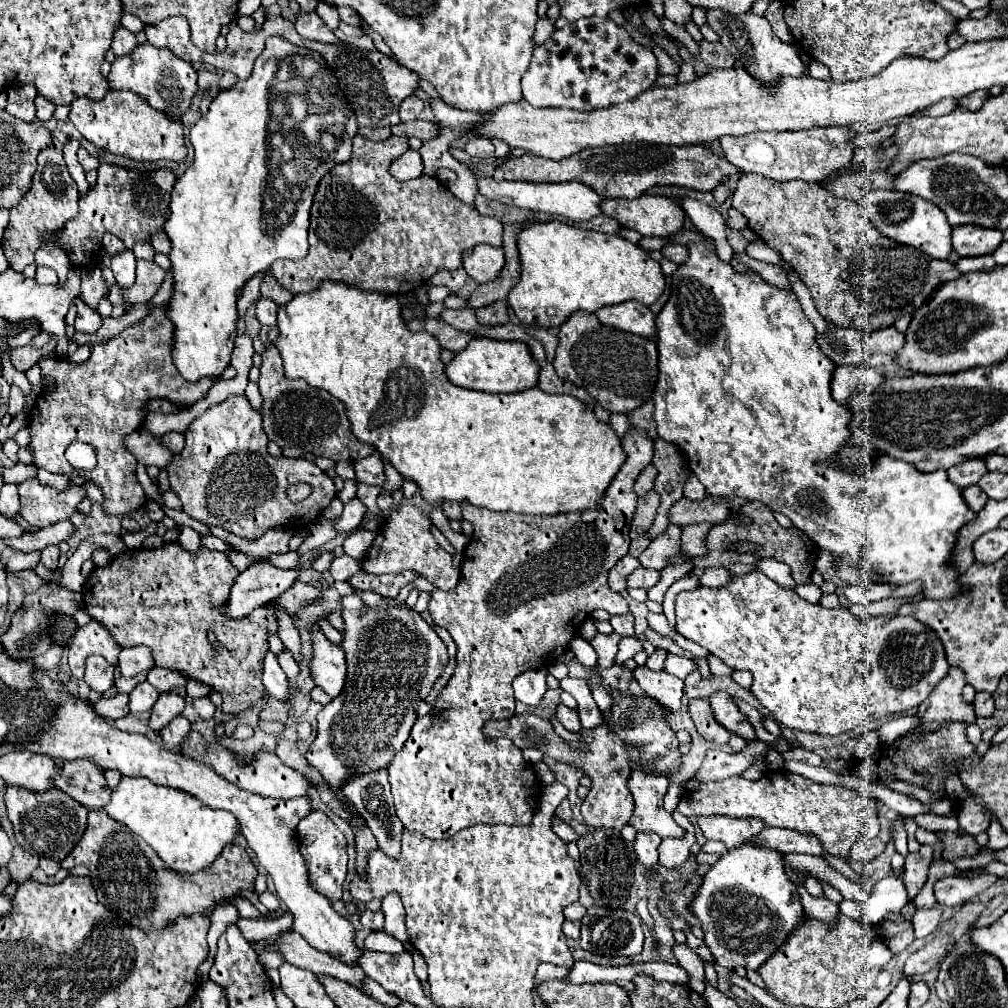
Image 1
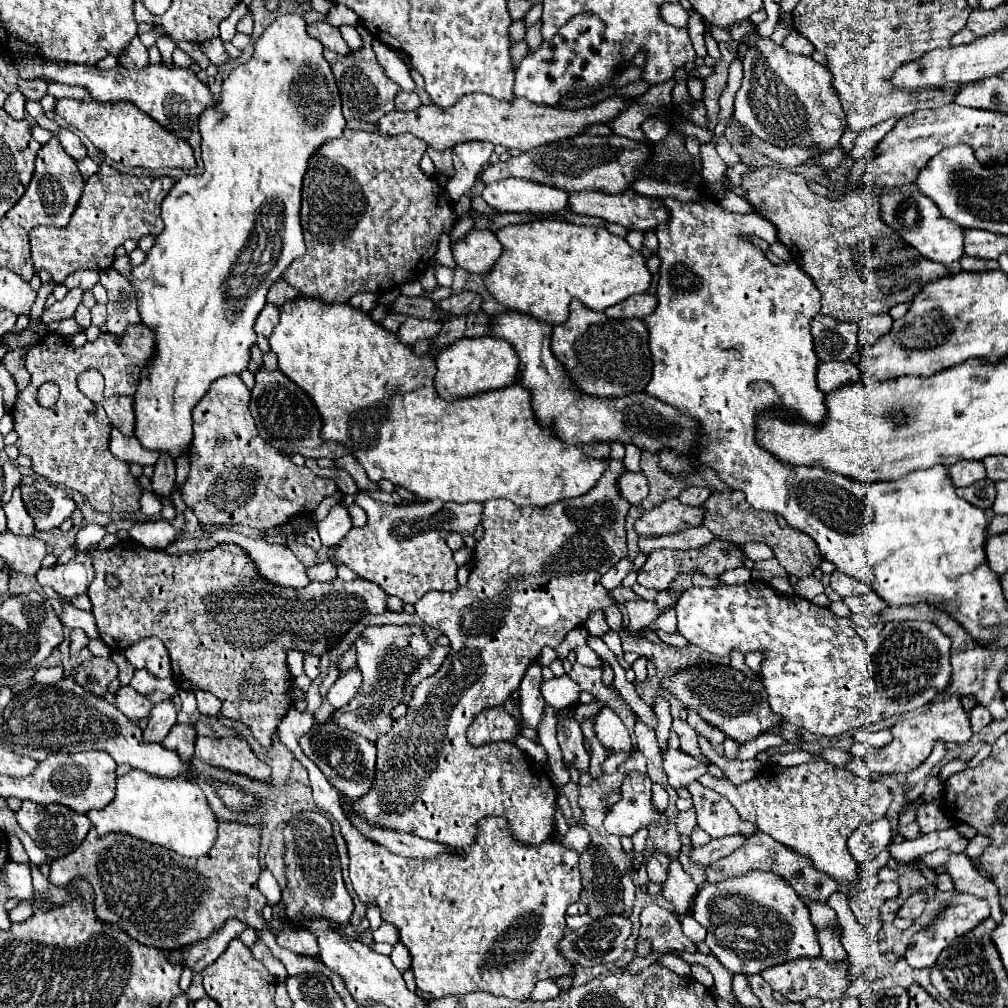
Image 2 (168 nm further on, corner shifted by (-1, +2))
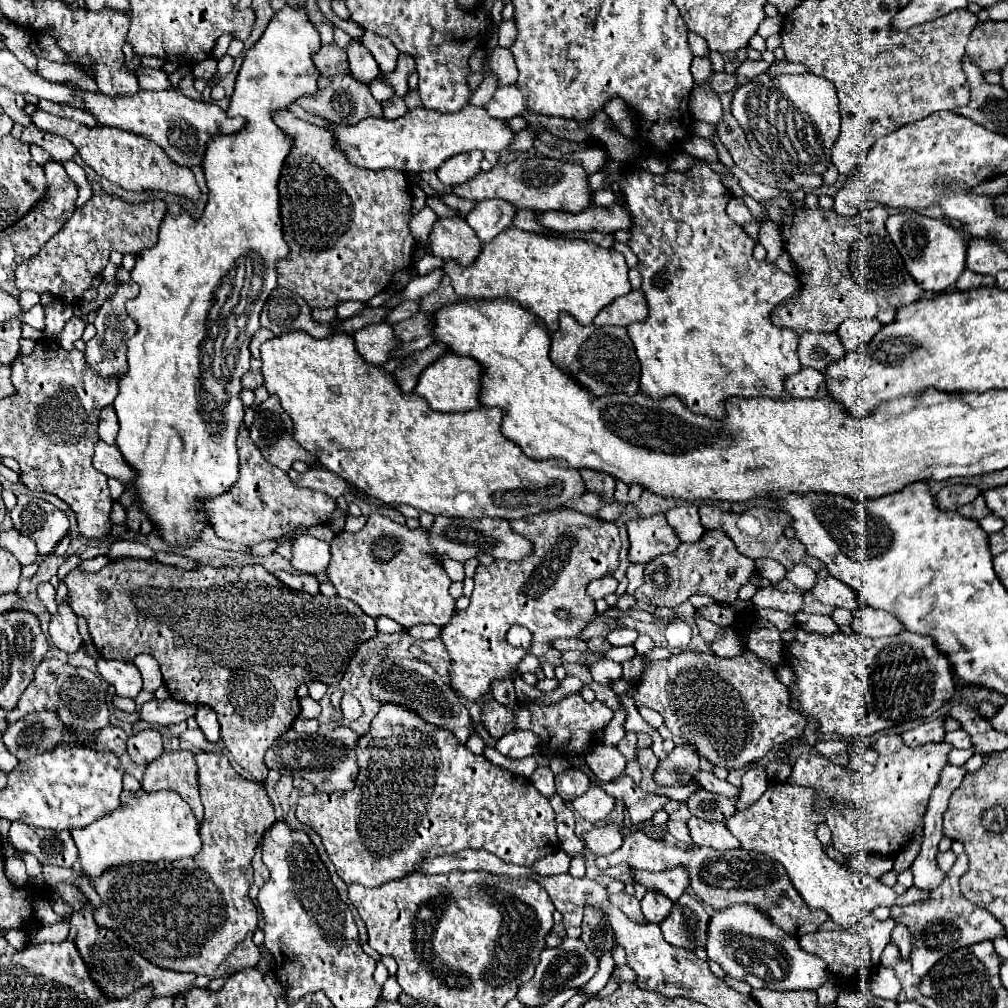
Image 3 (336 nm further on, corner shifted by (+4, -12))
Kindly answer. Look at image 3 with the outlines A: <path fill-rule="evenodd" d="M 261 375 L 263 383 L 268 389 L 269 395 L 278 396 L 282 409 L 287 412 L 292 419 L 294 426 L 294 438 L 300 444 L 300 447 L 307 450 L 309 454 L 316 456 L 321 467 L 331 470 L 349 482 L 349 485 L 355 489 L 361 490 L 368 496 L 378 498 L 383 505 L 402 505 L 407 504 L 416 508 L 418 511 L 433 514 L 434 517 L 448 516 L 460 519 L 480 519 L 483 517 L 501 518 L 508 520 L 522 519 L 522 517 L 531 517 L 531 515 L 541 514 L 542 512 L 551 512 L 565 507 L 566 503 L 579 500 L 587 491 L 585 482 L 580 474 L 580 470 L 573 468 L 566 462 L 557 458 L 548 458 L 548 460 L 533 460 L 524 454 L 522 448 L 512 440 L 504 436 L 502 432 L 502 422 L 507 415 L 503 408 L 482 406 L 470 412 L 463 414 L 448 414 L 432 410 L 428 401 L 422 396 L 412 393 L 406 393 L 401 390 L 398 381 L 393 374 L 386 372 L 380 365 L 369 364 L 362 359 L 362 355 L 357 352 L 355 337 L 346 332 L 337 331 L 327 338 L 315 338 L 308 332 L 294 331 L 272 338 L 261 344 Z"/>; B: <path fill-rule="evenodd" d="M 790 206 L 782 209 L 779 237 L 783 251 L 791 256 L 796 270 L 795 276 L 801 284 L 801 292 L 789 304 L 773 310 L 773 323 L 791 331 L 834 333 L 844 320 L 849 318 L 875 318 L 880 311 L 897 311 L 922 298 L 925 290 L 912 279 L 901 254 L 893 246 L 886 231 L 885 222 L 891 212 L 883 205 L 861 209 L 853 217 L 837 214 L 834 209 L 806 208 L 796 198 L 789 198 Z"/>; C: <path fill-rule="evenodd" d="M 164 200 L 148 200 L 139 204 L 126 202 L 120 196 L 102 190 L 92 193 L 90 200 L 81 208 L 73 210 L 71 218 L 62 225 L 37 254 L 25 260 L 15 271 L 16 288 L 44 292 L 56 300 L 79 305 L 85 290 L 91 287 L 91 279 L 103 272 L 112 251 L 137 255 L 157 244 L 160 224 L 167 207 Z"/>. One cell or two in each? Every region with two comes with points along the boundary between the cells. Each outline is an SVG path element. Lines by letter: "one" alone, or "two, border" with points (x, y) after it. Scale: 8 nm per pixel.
A: one
B: one
C: one

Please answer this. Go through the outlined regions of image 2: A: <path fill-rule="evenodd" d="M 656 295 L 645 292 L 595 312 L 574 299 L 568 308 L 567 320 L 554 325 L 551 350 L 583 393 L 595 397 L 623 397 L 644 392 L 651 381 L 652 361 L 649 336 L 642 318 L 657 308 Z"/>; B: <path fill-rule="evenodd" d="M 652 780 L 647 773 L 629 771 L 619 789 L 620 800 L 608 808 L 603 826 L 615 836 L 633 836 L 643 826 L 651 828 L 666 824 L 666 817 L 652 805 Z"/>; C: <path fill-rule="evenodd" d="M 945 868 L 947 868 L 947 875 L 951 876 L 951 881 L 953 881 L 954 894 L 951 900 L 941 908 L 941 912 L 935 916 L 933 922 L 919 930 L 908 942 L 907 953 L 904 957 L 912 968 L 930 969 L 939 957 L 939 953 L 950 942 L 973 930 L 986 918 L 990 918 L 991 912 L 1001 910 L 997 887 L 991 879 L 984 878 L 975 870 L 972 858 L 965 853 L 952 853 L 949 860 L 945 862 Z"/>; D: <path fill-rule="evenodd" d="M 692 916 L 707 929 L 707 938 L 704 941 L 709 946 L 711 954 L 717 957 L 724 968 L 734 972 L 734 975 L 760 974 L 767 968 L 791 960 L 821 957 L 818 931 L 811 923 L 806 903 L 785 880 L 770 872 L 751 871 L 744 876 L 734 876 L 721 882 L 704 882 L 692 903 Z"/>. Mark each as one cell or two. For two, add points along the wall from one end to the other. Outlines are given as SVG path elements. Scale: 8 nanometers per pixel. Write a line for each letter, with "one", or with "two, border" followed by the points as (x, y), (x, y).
A: two, border (605, 311), (610, 317), (639, 317), (641, 319)
B: one
C: two, border (954, 893), (969, 892), (980, 896), (986, 901), (991, 911)
D: one

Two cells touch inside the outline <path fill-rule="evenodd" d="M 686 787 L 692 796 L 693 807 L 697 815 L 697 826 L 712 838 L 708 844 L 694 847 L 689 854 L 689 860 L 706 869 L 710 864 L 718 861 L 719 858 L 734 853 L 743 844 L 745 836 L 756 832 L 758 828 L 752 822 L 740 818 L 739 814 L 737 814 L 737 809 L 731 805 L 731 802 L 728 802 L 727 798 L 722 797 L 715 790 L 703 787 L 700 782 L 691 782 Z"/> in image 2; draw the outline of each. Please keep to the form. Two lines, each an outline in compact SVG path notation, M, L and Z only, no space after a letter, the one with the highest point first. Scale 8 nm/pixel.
M691 782L686 787L692 796L697 826L712 839L734 835L746 836L758 830L752 822L740 818L731 802L715 790L703 787L700 782Z
M744 835L724 836L719 839L711 839L708 844L694 847L689 854L689 860L706 869L710 864L718 861L719 858L734 853L734 851L739 849L739 846L743 844L744 839Z

